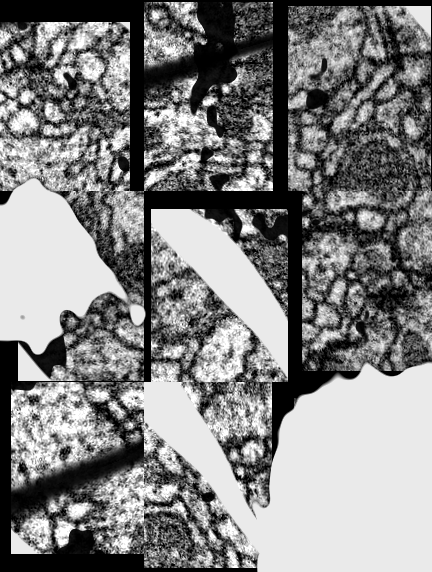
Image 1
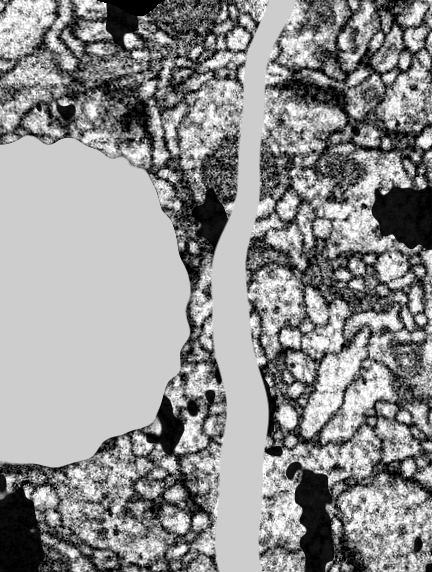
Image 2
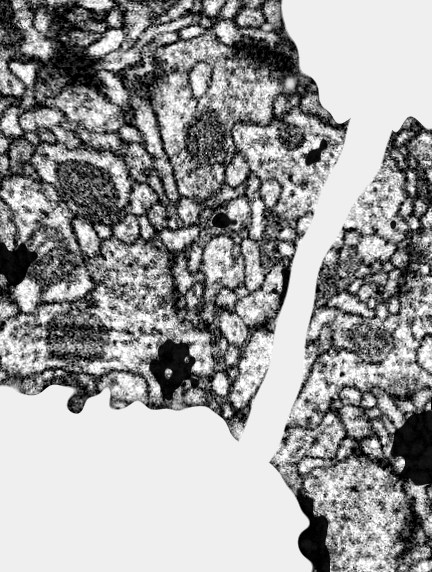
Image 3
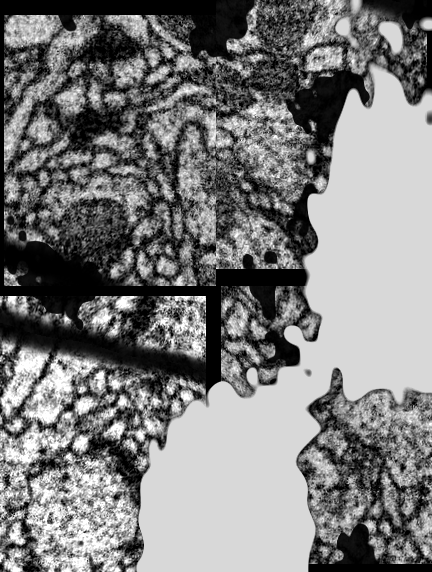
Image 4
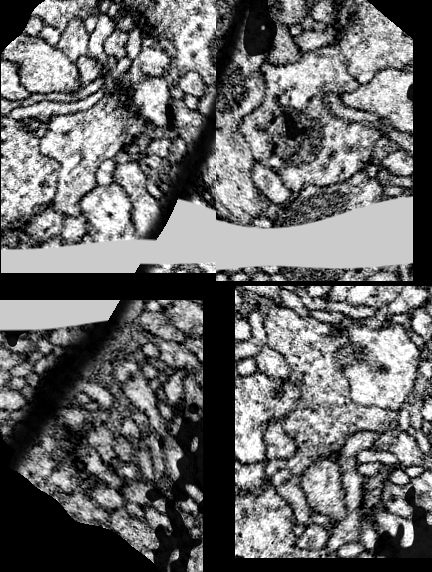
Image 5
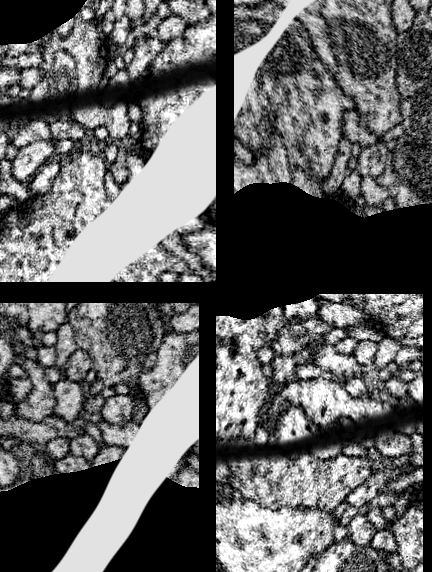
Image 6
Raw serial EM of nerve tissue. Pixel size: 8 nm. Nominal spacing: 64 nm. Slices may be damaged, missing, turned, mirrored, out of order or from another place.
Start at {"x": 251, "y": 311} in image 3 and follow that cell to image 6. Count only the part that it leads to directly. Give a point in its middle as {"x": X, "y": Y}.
{"x": 28, "y": 130}

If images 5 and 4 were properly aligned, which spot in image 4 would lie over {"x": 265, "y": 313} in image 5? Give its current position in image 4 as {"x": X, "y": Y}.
{"x": 205, "y": 254}

